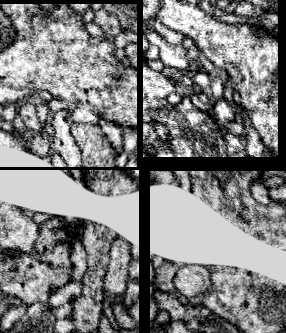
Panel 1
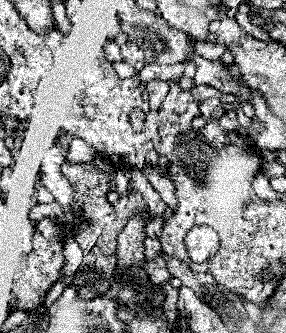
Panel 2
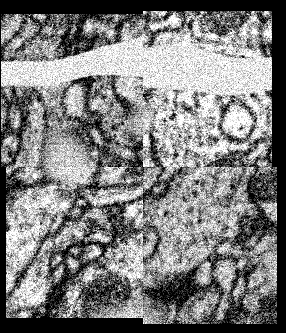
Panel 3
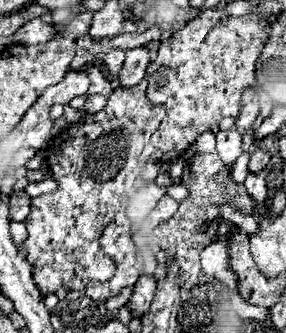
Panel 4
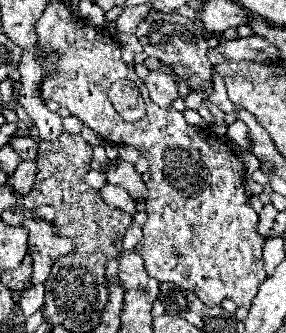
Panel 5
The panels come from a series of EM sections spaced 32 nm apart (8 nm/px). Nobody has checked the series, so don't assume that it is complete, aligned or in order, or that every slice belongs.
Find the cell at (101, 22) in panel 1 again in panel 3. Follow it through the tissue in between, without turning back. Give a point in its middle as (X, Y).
(149, 177)

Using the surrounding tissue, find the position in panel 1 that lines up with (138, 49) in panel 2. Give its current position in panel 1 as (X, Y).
(114, 14)

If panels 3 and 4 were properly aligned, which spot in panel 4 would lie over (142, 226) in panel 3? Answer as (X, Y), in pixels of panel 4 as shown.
(143, 75)

